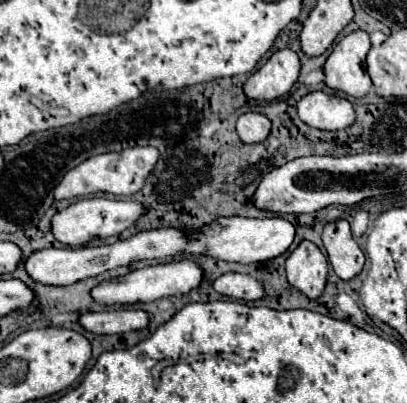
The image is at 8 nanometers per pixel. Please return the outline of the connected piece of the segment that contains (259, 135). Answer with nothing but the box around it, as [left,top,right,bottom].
[237,113,271,143]

